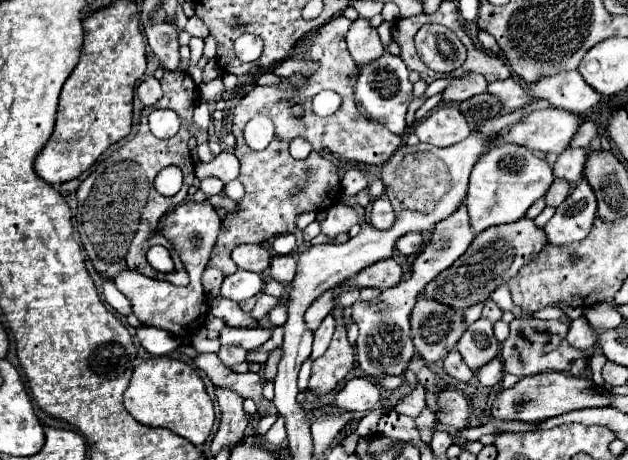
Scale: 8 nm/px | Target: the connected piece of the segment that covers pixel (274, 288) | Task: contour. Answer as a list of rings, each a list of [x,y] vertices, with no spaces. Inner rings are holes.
[[[270,280],[268,284],[266,284],[266,288],[264,288],[264,292],[266,294],[272,294],[272,296],[282,296],[282,294],[286,294],[286,292],[290,292],[290,288],[292,288],[292,284],[280,284],[280,282],[276,282],[276,280]]]

